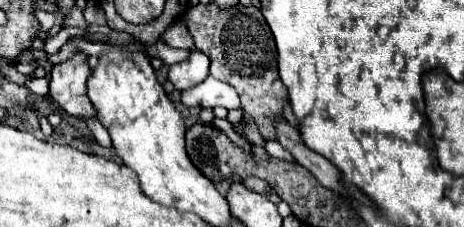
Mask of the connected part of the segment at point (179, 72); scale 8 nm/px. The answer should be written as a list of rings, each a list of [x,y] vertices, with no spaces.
[[[193,51],[189,55],[189,59],[175,63],[169,69],[169,81],[179,91],[199,85],[201,81],[205,81],[207,75],[209,75],[209,57],[201,51]]]

